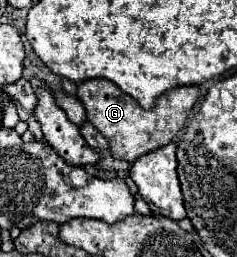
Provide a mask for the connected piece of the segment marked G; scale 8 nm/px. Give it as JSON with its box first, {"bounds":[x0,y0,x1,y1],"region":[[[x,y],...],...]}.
{"bounds":[78,79,198,163],"region":[[[88,79],[78,85],[78,99],[84,103],[88,121],[108,139],[112,155],[128,163],[134,163],[138,157],[168,145],[186,125],[198,97],[198,85],[182,85],[178,89],[166,91],[152,109],[142,109],[130,95],[120,91],[108,79]]]}

